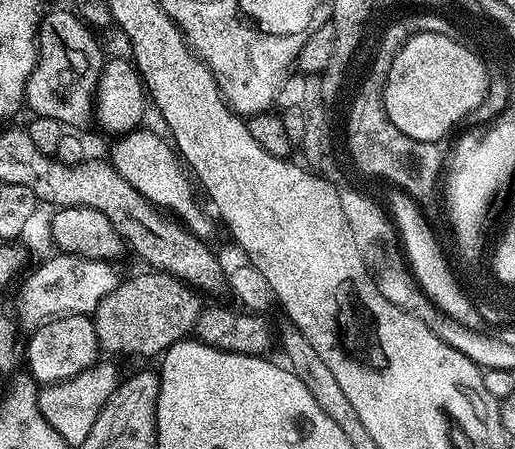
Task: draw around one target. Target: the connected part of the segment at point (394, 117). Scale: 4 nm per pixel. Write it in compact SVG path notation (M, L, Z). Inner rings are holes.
M427 29L409 36L396 53L383 85L384 109L392 125L418 145L434 145L445 140L445 135L469 111L476 110L487 95L487 75L479 56L462 41Z

